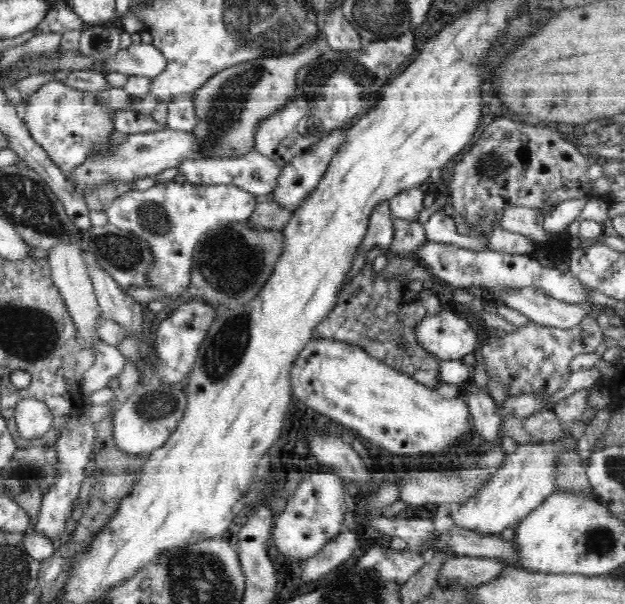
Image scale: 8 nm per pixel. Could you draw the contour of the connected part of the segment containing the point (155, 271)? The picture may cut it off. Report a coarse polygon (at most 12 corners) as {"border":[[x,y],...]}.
{"border":[[170,180],[129,190],[111,225],[150,247],[148,283],[177,298],[193,253],[221,224],[244,223],[255,195]]}

